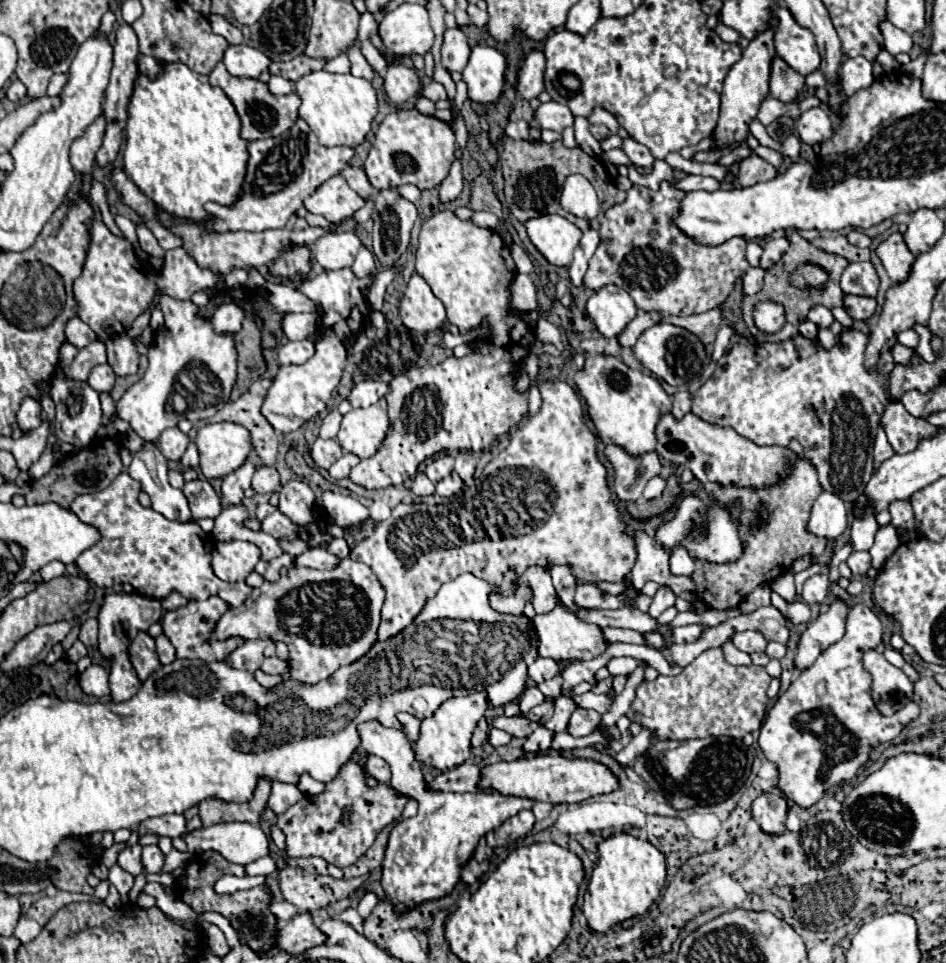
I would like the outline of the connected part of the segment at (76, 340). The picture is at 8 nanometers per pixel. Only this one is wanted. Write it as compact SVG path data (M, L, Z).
M74 316L74 318L68 320L64 332L66 332L66 340L70 344L74 344L76 348L84 348L86 344L90 344L90 342L96 340L96 334L92 332L92 328L86 322L82 322L78 316Z

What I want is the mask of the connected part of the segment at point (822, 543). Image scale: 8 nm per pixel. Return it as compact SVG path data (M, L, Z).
M798 456L798 464L790 468L786 480L770 484L770 488L742 488L742 486L718 486L712 490L712 498L718 508L726 508L732 520L738 524L738 538L742 540L744 552L736 562L710 564L708 560L696 558L696 570L690 576L696 588L696 596L702 598L710 608L728 608L742 602L758 584L770 584L774 578L784 574L790 564L802 554L820 556L826 550L828 540L814 536L808 530L810 508L820 496L822 486L818 472L804 456Z

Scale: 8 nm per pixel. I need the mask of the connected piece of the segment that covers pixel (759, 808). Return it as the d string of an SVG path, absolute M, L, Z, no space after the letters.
M762 794L752 802L752 816L754 820L760 824L760 828L764 832L770 834L780 834L786 830L786 800L778 794Z

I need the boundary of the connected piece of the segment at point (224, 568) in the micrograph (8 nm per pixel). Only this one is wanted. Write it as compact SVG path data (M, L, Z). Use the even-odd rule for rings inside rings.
M218 542L212 552L212 570L220 580L244 582L260 560L260 550L250 542Z

